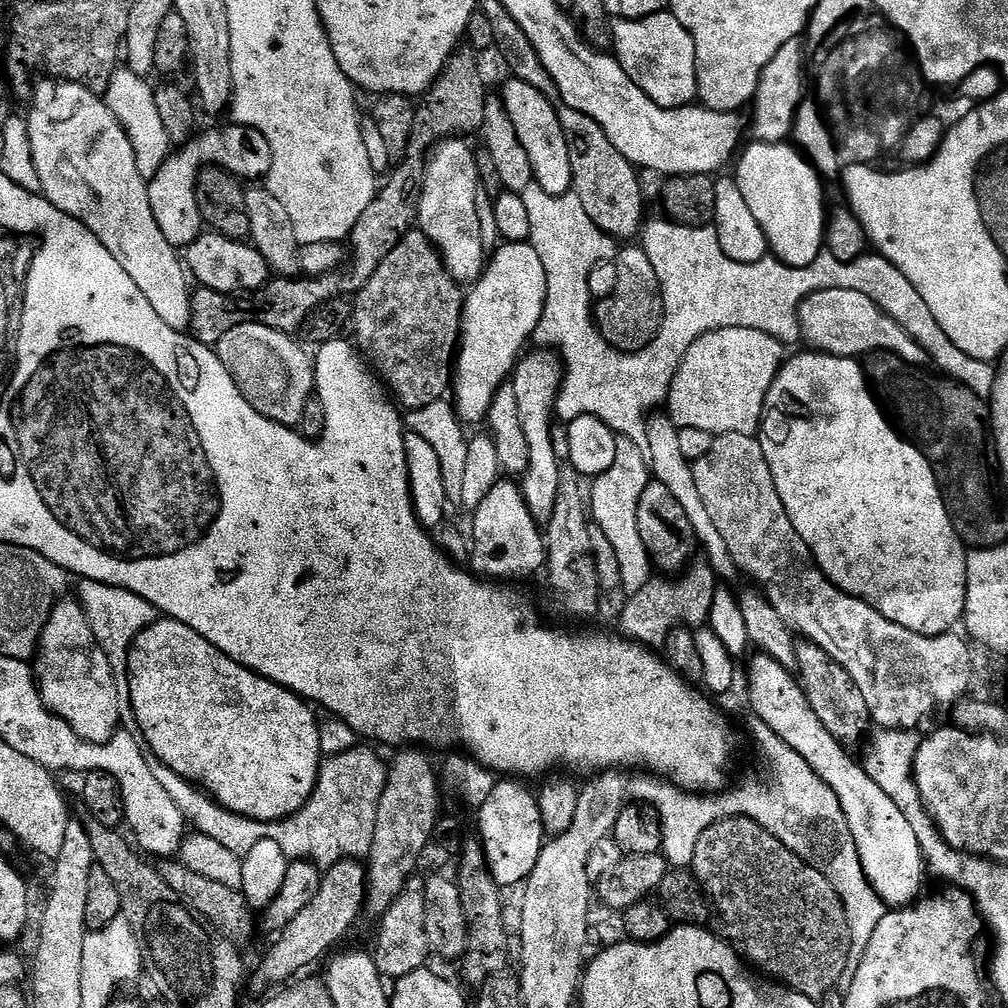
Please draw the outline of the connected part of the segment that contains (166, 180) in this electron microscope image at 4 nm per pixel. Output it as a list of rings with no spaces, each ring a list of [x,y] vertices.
[[[232,122],[229,125],[229,128],[216,128],[213,132],[201,131],[193,135],[187,144],[177,147],[169,155],[158,174],[154,174],[154,178],[148,181],[150,210],[154,210],[154,222],[158,222],[158,230],[162,230],[166,242],[170,242],[174,249],[187,250],[201,236],[202,219],[196,188],[203,169],[224,169],[244,182],[263,181],[272,169],[270,142],[266,142],[264,135],[257,128],[245,124]]]

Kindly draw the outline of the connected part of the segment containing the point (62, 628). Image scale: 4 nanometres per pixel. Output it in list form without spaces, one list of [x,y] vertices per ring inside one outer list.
[[[62,598],[60,601],[56,603],[54,606],[54,610],[50,614],[50,618],[46,622],[46,626],[42,630],[42,634],[40,635],[40,646],[34,657],[34,675],[38,681],[38,687],[40,690],[40,697],[42,698],[42,702],[46,707],[48,707],[52,713],[55,714],[58,718],[62,718],[65,722],[70,725],[70,727],[74,730],[74,734],[78,734],[78,738],[82,738],[86,742],[90,742],[91,744],[105,744],[111,736],[116,735],[118,729],[121,727],[120,724],[120,696],[122,700],[122,692],[116,689],[116,680],[112,677],[112,664],[110,661],[109,653],[105,652],[103,646],[94,638],[94,634],[90,630],[90,622],[86,618],[86,614],[84,613],[84,607],[81,606],[79,599],[72,598],[72,600],[68,600],[69,598]]]

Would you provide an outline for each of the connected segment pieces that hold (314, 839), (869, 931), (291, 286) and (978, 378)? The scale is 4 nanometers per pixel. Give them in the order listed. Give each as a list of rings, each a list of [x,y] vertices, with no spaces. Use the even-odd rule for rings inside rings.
[[[355,746],[343,754],[329,755],[321,761],[315,788],[307,803],[284,820],[247,819],[226,810],[207,792],[189,780],[183,780],[164,764],[157,763],[154,771],[162,790],[174,798],[174,806],[182,810],[185,821],[195,831],[241,853],[248,852],[260,840],[278,842],[278,846],[282,846],[282,854],[286,854],[289,861],[309,860],[317,868],[327,870],[340,860],[367,859],[377,826],[377,803],[388,780],[387,769],[387,763],[382,762],[378,753],[362,746]]]
[[[757,719],[751,723],[752,740],[764,763],[764,773],[757,780],[748,780],[741,788],[729,787],[715,794],[686,792],[660,778],[648,778],[652,780],[641,786],[639,799],[660,815],[662,855],[673,869],[691,869],[694,846],[699,836],[714,822],[737,813],[743,814],[774,834],[782,846],[814,866],[814,870],[822,873],[830,886],[834,886],[846,914],[850,952],[858,958],[866,950],[878,922],[882,922],[886,905],[864,876],[852,835],[846,826],[846,818],[842,814],[842,806],[838,802],[838,794],[834,794],[834,790],[830,790],[830,786],[826,786],[826,782],[822,782],[822,778],[810,770],[810,762],[806,762],[798,750],[790,750],[790,746],[786,746],[786,742],[782,742],[782,738],[778,738],[770,726]]]
[[[457,50],[449,58],[444,69],[440,71],[440,77],[424,93],[422,97],[424,105],[421,103],[417,107],[414,126],[410,130],[410,142],[406,146],[406,154],[401,160],[395,161],[390,175],[384,181],[389,180],[385,184],[383,181],[376,197],[372,199],[370,206],[366,206],[366,210],[362,210],[362,218],[358,218],[356,227],[352,229],[350,244],[356,247],[356,257],[353,258],[352,265],[350,265],[350,260],[347,266],[341,267],[335,272],[325,272],[323,276],[269,279],[268,283],[249,299],[253,300],[245,308],[239,308],[235,304],[236,300],[231,295],[219,293],[218,290],[206,287],[197,287],[192,292],[192,309],[190,310],[190,322],[188,323],[190,334],[195,340],[214,346],[222,338],[222,334],[226,334],[226,330],[234,330],[234,326],[243,324],[247,320],[257,324],[265,324],[279,332],[296,334],[296,332],[299,333],[303,329],[304,323],[310,318],[310,314],[314,314],[314,310],[318,310],[318,306],[322,306],[327,300],[334,300],[343,297],[345,294],[360,292],[362,286],[366,286],[366,282],[370,282],[370,278],[374,274],[374,270],[378,270],[382,258],[386,258],[386,254],[390,254],[390,250],[394,250],[394,246],[398,246],[398,242],[402,242],[405,234],[413,231],[414,225],[417,223],[416,206],[418,203],[418,193],[420,187],[424,185],[424,168],[428,164],[430,150],[435,148],[442,140],[471,137],[471,132],[478,131],[483,124],[485,127],[486,121],[489,119],[488,88],[484,85],[484,76],[480,73],[479,66],[476,65],[475,54],[464,51]]]
[[[532,181],[530,186],[521,193],[529,213],[530,234],[528,242],[534,246],[538,253],[538,258],[542,261],[542,266],[546,271],[546,306],[542,310],[542,318],[536,327],[535,343],[540,346],[555,346],[562,361],[564,378],[560,381],[560,392],[556,397],[556,407],[554,409],[557,419],[567,422],[579,416],[593,416],[606,426],[617,436],[630,438],[634,446],[647,449],[646,430],[648,429],[648,418],[653,410],[665,403],[668,398],[668,387],[674,382],[678,366],[690,346],[700,336],[708,332],[713,332],[719,328],[753,328],[762,330],[766,334],[773,336],[785,346],[800,344],[800,303],[805,296],[822,290],[837,288],[838,290],[858,290],[870,298],[881,308],[886,315],[894,318],[914,342],[918,342],[924,347],[928,354],[928,359],[934,365],[941,368],[945,377],[957,380],[962,386],[974,390],[974,394],[988,398],[992,395],[992,390],[996,385],[996,368],[989,361],[972,358],[963,350],[958,350],[954,342],[938,326],[934,314],[930,314],[930,306],[926,306],[922,294],[894,266],[879,254],[865,254],[856,260],[842,262],[834,258],[826,250],[821,251],[820,255],[810,262],[810,266],[805,268],[792,268],[789,264],[775,258],[765,258],[753,264],[743,264],[734,262],[722,250],[718,242],[718,234],[715,227],[705,226],[703,228],[691,228],[685,224],[675,223],[667,218],[658,216],[658,219],[649,219],[642,232],[642,247],[647,254],[650,262],[654,266],[654,274],[658,274],[660,283],[660,293],[664,303],[664,317],[660,320],[660,329],[656,332],[656,337],[645,346],[640,352],[620,352],[616,348],[610,347],[604,340],[600,329],[596,327],[594,319],[594,298],[590,294],[589,274],[594,265],[602,261],[613,261],[618,254],[617,241],[608,236],[600,227],[596,226],[593,219],[587,214],[582,205],[582,200],[576,193],[569,192],[566,195],[546,194],[545,188]]]

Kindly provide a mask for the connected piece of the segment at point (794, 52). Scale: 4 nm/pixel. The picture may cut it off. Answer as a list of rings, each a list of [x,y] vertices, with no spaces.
[[[799,39],[786,42],[774,58],[766,66],[766,70],[760,76],[758,90],[750,105],[750,132],[757,141],[762,144],[778,144],[787,141],[793,135],[796,123],[796,111],[800,109],[800,103],[804,101],[806,77],[804,74],[804,45]]]

